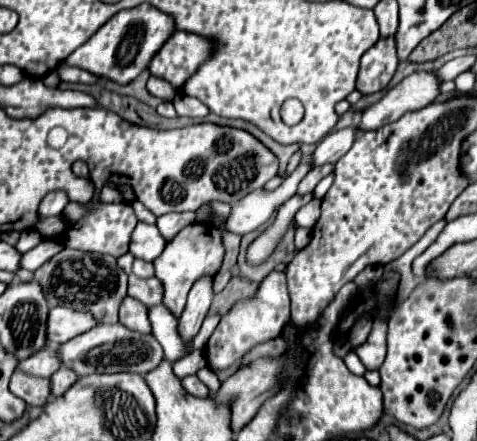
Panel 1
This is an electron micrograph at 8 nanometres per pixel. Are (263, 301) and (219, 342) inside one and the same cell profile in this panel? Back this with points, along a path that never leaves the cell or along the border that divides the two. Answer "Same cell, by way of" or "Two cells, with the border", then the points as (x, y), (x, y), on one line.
Same cell, by way of (245, 324)

